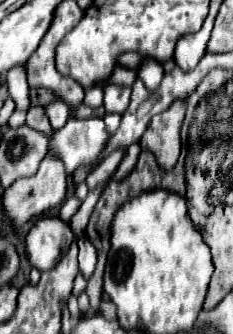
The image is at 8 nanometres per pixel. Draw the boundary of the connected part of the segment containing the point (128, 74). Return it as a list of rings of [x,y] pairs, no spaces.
[[[118,66],[118,72],[114,72],[114,76],[110,76],[110,80],[106,84],[134,84],[134,80],[138,78],[138,72],[132,70],[132,68],[124,68],[124,66]]]

